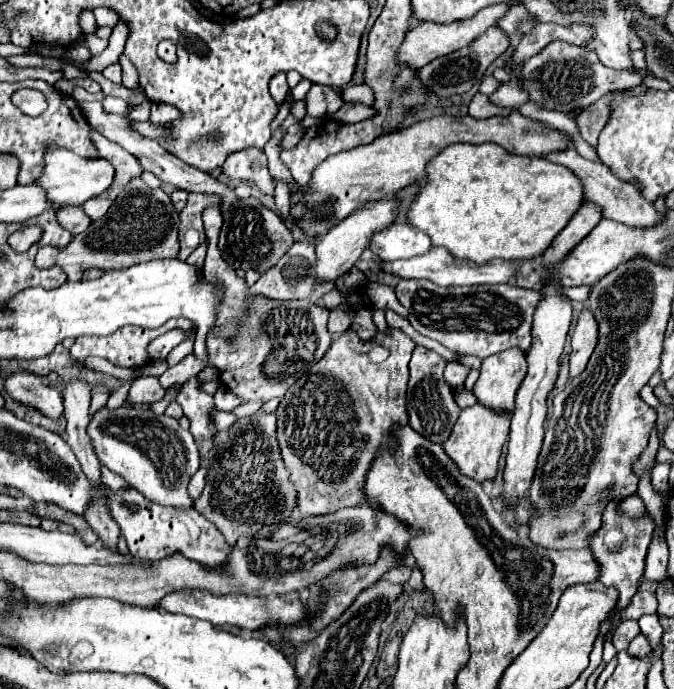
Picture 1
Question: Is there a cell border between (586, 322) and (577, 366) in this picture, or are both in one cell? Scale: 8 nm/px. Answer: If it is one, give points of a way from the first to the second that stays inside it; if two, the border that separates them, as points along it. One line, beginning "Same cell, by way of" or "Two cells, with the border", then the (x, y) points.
Same cell, by way of (581, 356)

